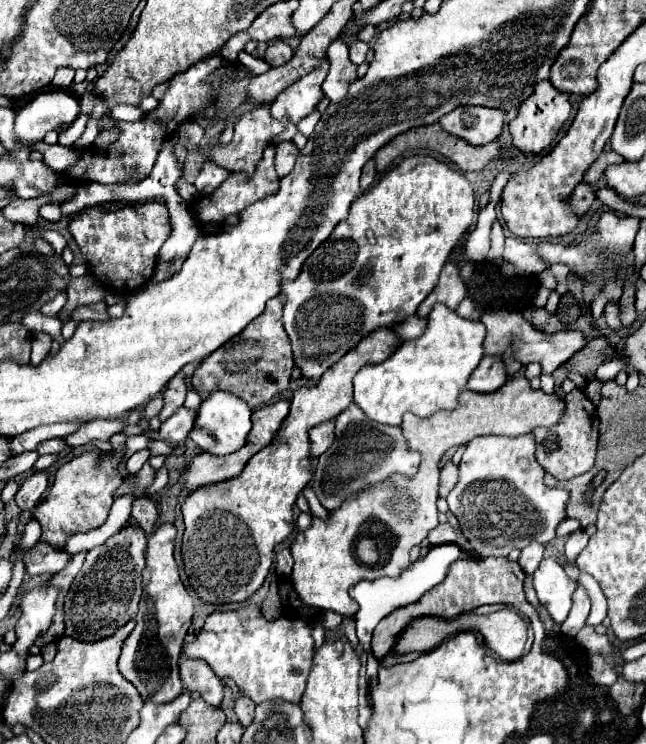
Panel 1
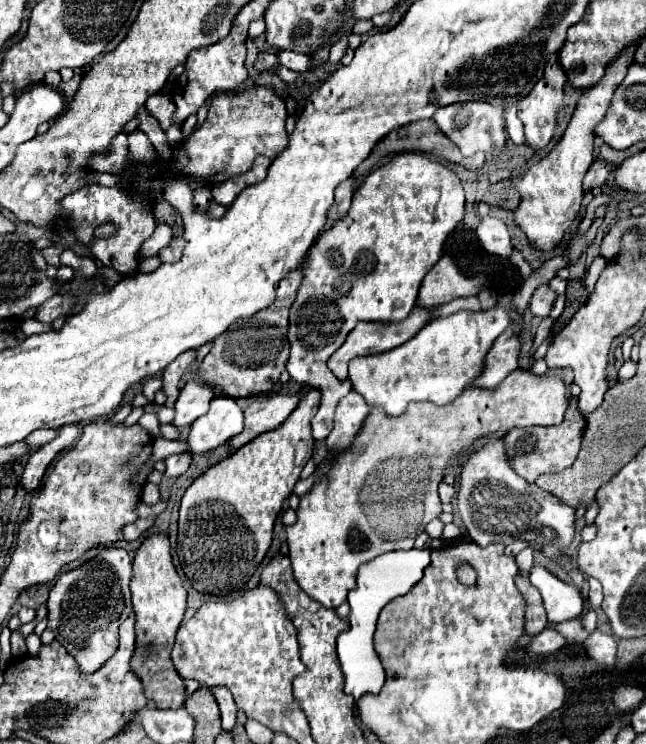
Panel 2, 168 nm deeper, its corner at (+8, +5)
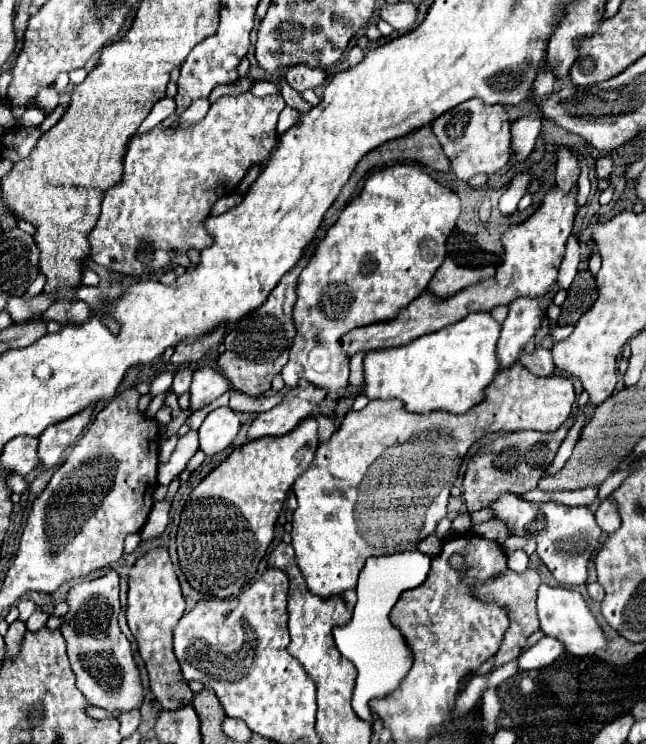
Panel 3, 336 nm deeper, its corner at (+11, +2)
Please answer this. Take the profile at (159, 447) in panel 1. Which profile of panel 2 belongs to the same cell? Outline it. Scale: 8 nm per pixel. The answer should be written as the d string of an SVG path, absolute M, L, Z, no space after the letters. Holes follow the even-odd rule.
M180 454L180 456L168 456L166 458L166 476L168 478L176 478L180 474L184 474L190 464L192 464L192 454Z

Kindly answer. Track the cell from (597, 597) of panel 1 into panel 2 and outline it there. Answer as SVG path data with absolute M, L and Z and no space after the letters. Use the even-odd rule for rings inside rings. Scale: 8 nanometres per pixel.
M588 578L588 582L590 582L590 592L588 592L588 600L590 600L590 604L592 606L600 606L602 604L602 586L594 580L594 578Z

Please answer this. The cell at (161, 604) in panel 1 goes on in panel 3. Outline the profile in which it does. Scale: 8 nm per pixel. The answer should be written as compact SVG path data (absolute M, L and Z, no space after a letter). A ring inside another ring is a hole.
M155 547L135 561L129 571L129 599L127 599L127 623L139 645L139 655L145 661L149 687L163 709L181 709L191 703L193 691L177 667L173 655L173 627L185 613L185 599L181 595L179 579L173 571L167 549Z

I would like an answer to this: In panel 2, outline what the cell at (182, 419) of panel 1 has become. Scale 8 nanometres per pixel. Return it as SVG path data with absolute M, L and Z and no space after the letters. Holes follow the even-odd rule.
M190 380L180 390L180 398L174 406L174 426L190 426L196 418L200 418L204 412L208 412L210 400L216 396L214 388L210 384L204 384L200 380Z

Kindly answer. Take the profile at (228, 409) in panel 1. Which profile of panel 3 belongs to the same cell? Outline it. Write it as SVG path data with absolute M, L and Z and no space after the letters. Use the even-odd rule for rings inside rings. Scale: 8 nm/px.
M229 407L213 409L199 427L199 449L211 457L225 451L239 433L239 417Z

